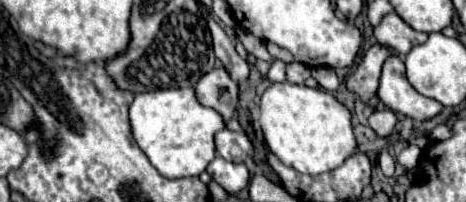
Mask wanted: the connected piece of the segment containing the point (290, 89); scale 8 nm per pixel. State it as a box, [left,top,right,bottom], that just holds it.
[259,81,355,175]

